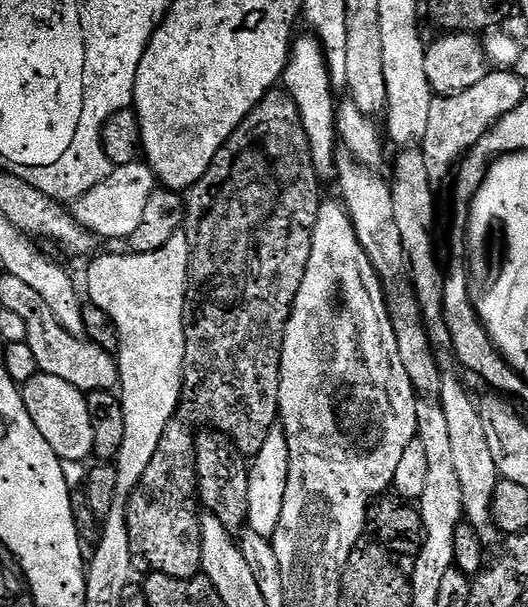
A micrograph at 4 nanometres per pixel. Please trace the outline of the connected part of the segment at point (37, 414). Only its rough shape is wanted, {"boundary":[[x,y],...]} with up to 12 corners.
{"boundary":[[39,372],[21,389],[59,460],[93,453],[79,388]]}

